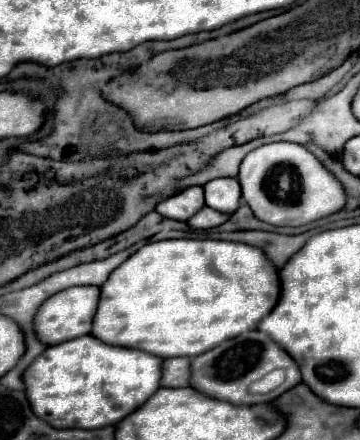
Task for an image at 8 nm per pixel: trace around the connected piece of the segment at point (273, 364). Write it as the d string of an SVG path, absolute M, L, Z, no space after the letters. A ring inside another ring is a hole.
M247 331L241 333L225 343L221 343L219 347L197 355L191 363L191 387L195 387L197 391L203 391L215 399L223 399L235 405L255 405L255 403L267 403L273 401L275 397L279 397L281 393L285 393L287 389L295 387L297 383L301 383L301 371L295 363L295 359L291 355L287 355L287 351L283 347L279 347L273 339L261 335L261 331ZM273 369L285 369L287 371L287 379L283 381L283 385L267 395L251 395L249 393L249 385L261 377L265 377L269 371Z

